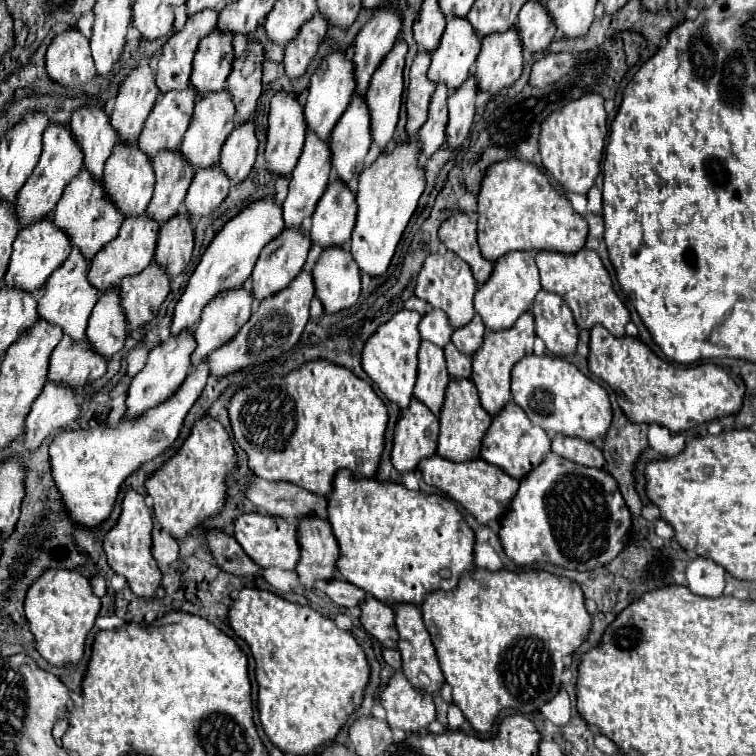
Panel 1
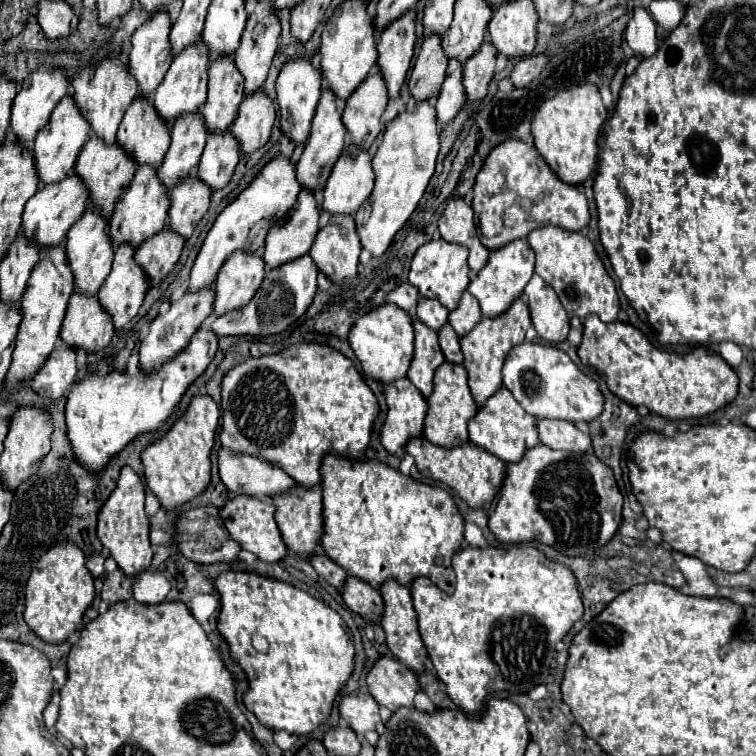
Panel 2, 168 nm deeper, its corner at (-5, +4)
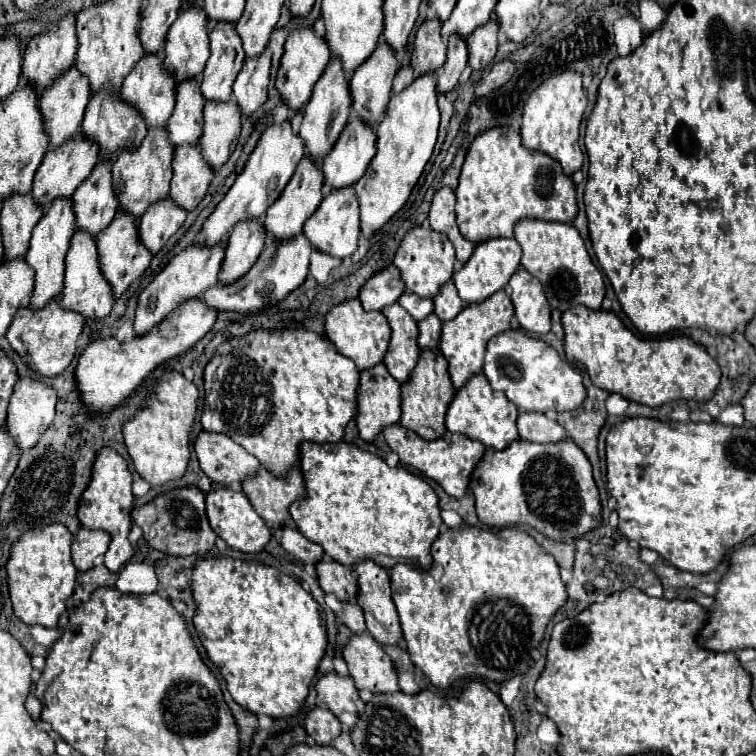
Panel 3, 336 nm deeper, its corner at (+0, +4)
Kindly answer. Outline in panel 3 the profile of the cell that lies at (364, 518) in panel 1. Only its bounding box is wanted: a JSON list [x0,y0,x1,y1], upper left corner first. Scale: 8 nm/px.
[292,442,442,570]

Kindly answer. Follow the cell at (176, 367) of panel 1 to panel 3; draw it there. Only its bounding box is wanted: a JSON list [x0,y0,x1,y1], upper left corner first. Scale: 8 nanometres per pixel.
[134,244,224,336]

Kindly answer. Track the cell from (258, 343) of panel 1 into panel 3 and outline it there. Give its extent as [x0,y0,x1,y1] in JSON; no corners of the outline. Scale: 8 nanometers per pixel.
[204,234,312,314]

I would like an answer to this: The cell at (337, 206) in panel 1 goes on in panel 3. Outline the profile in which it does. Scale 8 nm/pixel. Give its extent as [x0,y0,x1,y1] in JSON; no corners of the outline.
[322,118,376,188]

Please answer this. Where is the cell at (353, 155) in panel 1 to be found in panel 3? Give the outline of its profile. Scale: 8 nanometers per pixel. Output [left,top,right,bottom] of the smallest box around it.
[350,42,396,126]

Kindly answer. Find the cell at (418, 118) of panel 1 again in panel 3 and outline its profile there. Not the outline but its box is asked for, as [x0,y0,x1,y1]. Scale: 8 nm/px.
[412,18,446,78]

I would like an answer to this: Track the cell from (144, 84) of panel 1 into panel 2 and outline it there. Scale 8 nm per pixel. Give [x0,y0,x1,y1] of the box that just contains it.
[129,10,173,96]

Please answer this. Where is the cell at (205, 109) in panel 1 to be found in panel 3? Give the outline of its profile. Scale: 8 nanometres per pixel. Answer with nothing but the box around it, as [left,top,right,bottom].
[202,26,242,102]

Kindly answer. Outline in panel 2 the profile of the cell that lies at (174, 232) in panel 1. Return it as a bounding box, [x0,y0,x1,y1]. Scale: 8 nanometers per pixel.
[169,174,211,238]

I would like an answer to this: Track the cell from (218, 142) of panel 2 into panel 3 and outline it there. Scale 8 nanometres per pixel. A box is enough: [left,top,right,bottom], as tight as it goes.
[200,100,242,172]

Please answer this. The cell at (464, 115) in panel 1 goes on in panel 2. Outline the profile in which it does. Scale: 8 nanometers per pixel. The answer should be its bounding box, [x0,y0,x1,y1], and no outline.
[463,42,495,100]

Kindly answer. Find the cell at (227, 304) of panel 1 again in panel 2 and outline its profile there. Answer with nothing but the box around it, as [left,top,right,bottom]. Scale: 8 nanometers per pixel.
[215,254,265,314]

